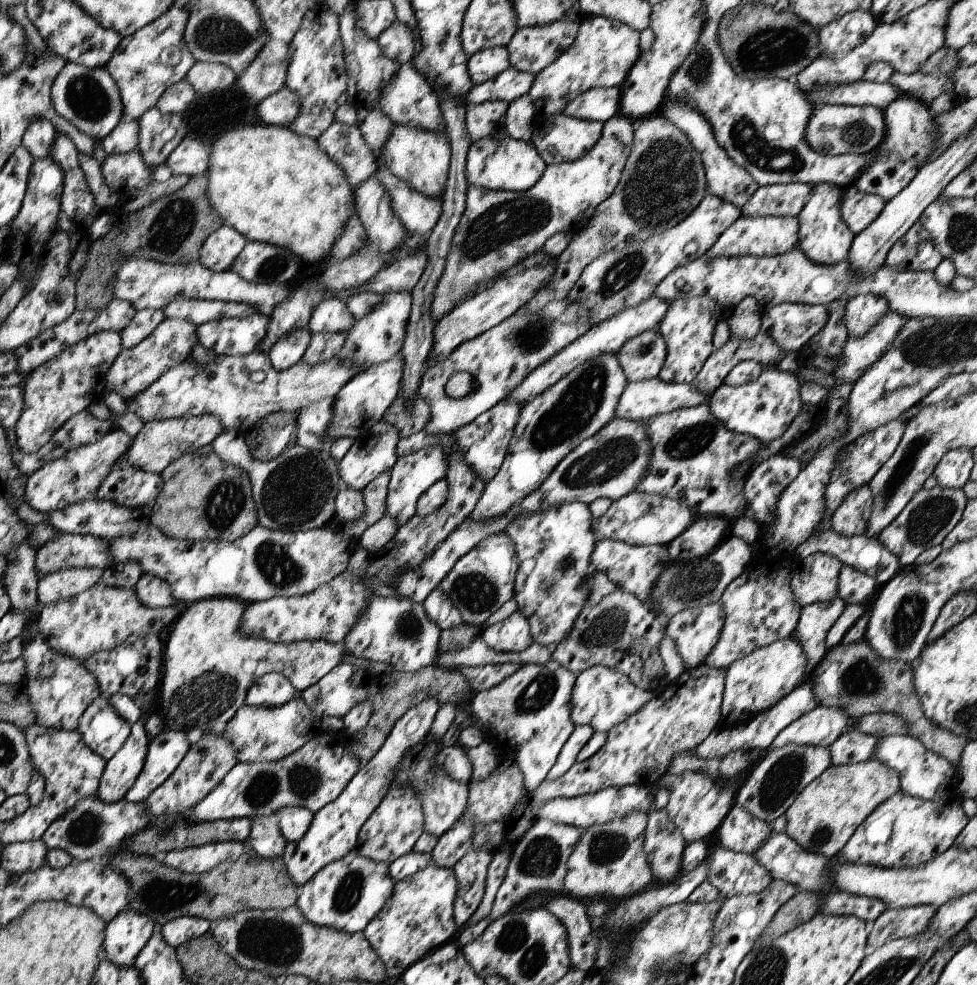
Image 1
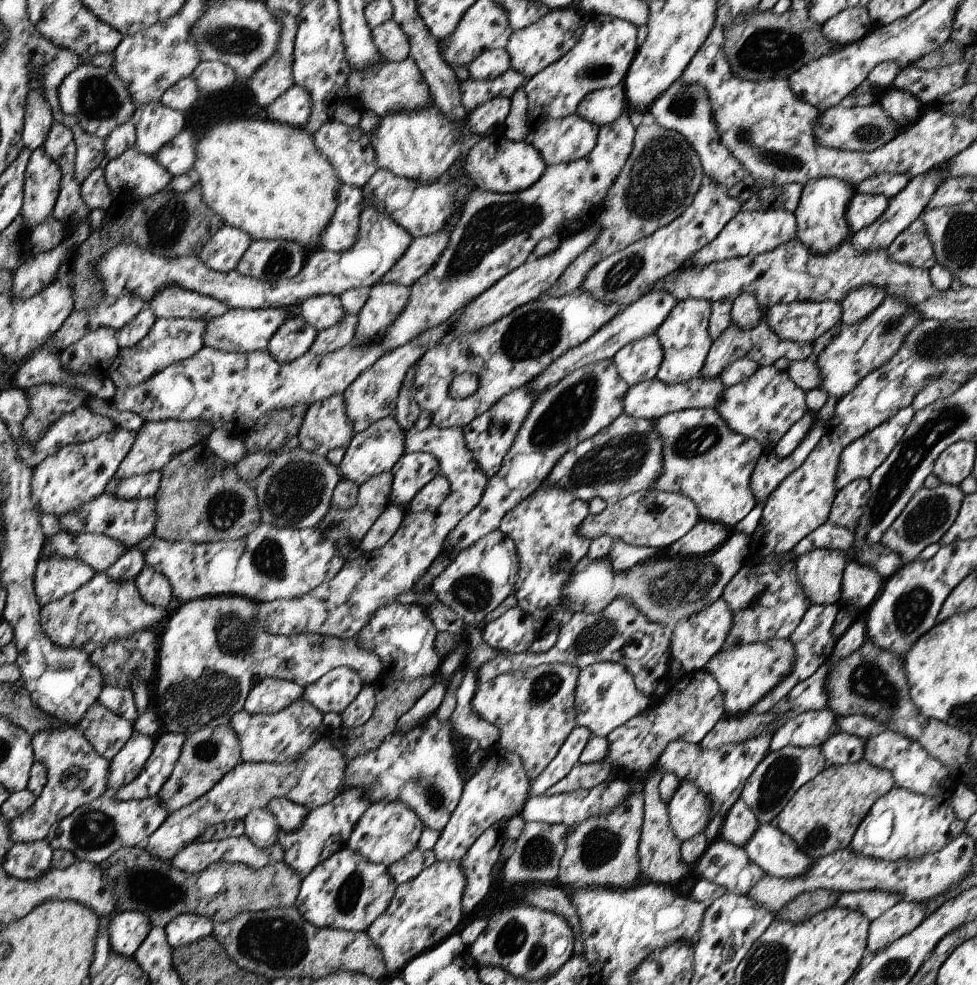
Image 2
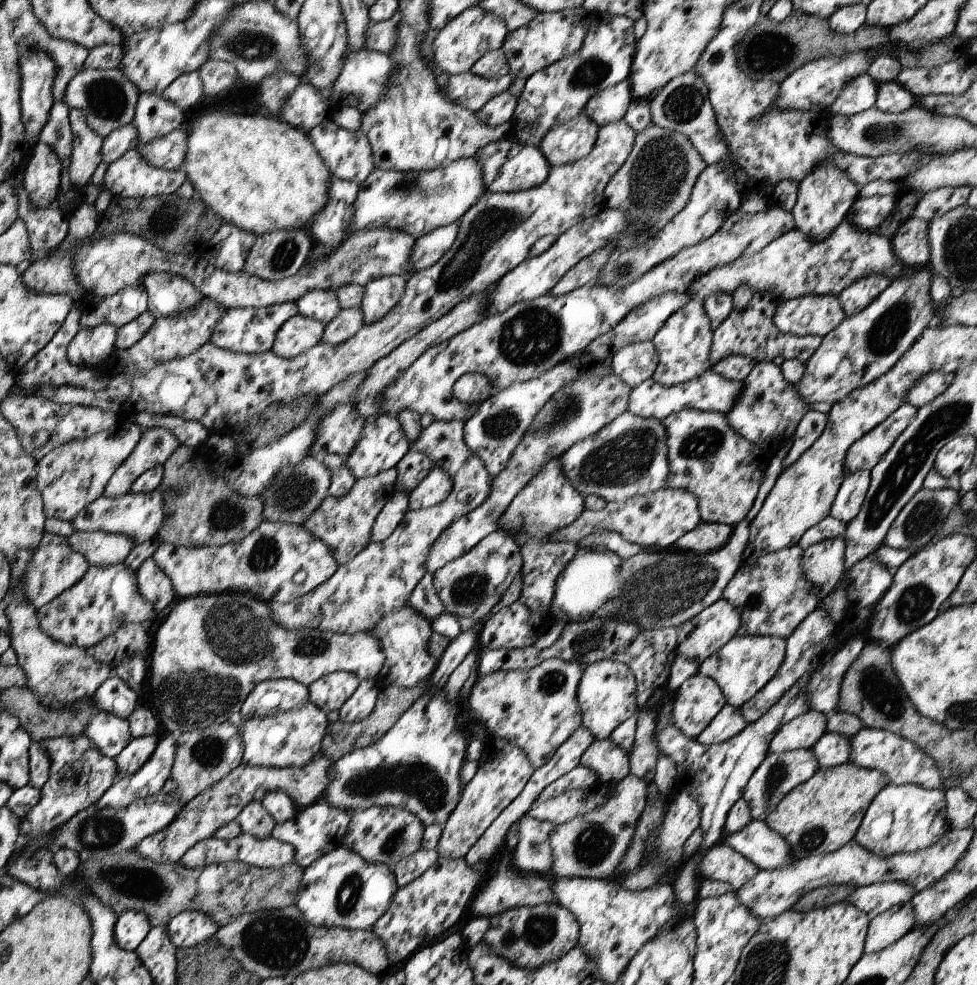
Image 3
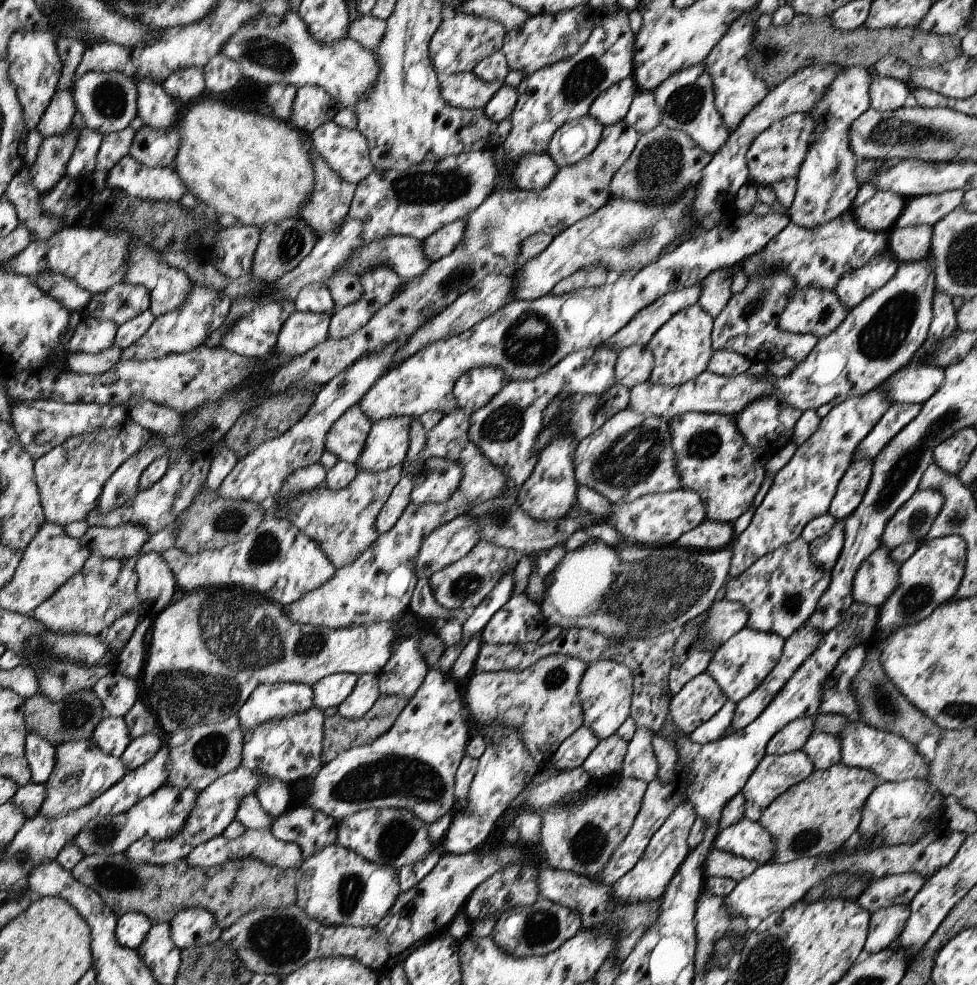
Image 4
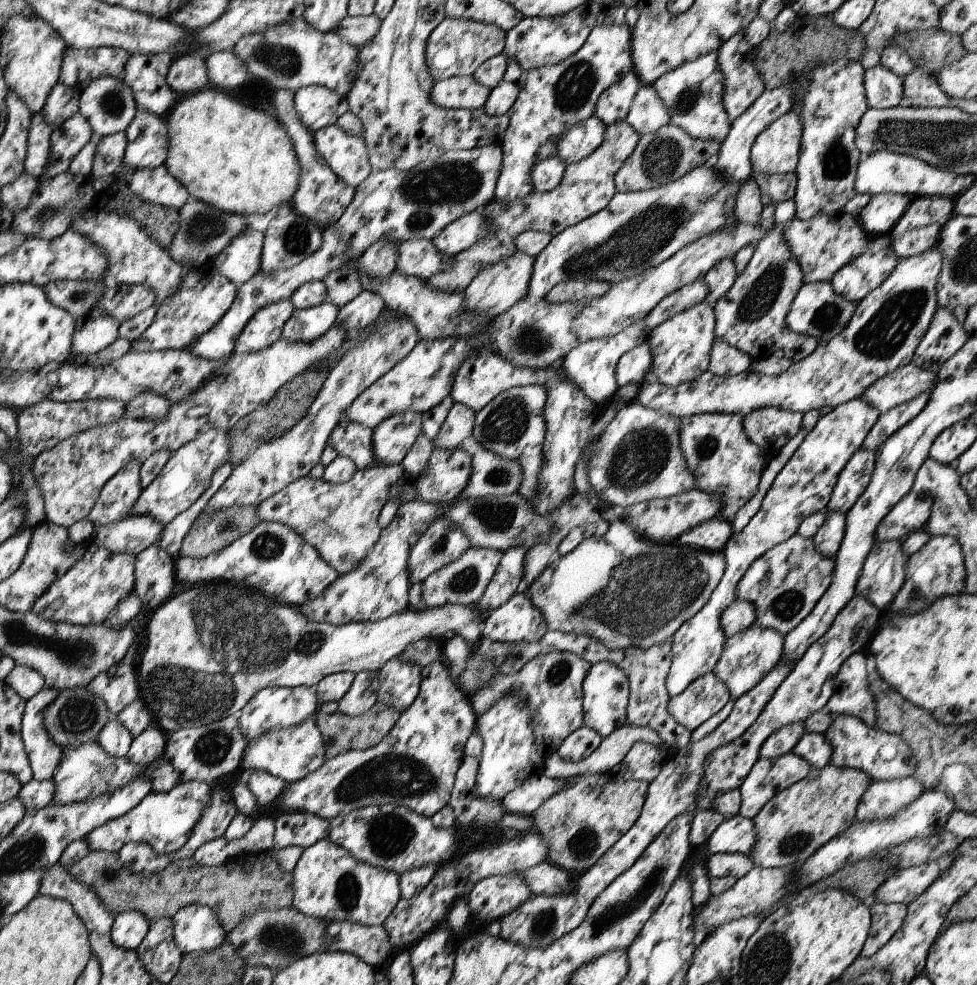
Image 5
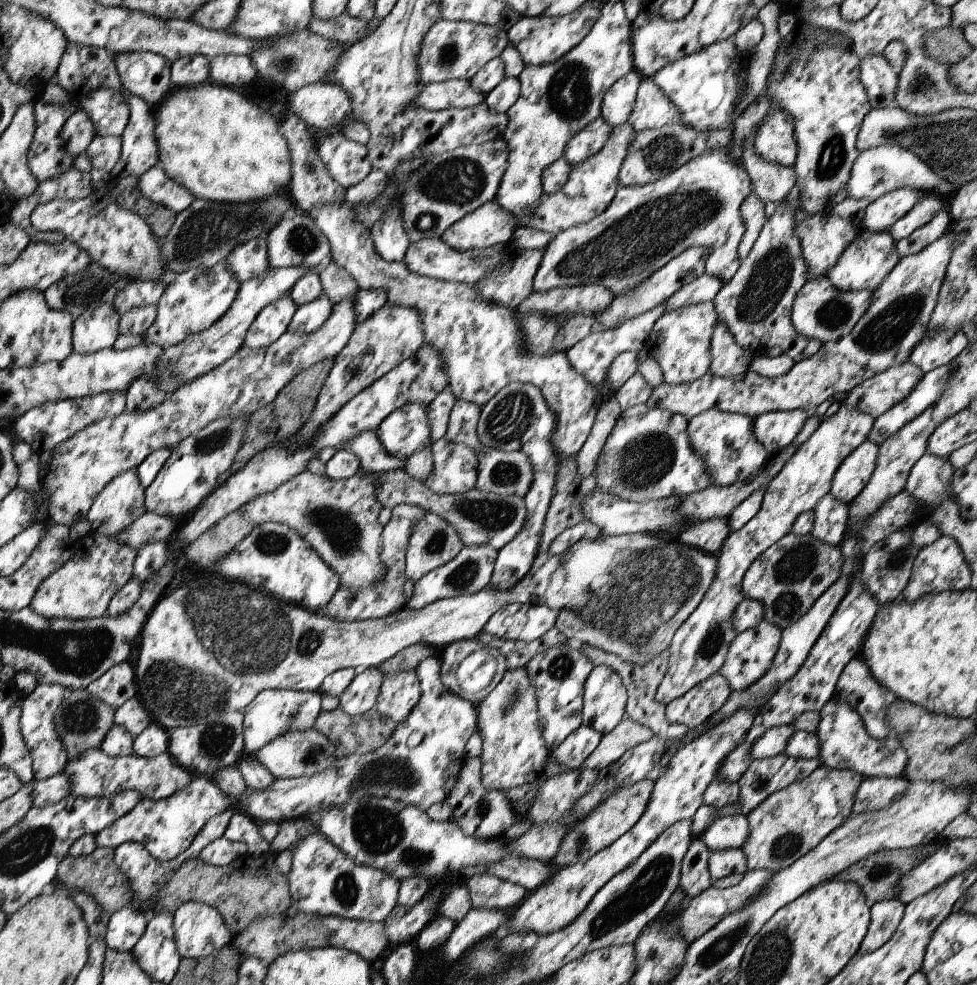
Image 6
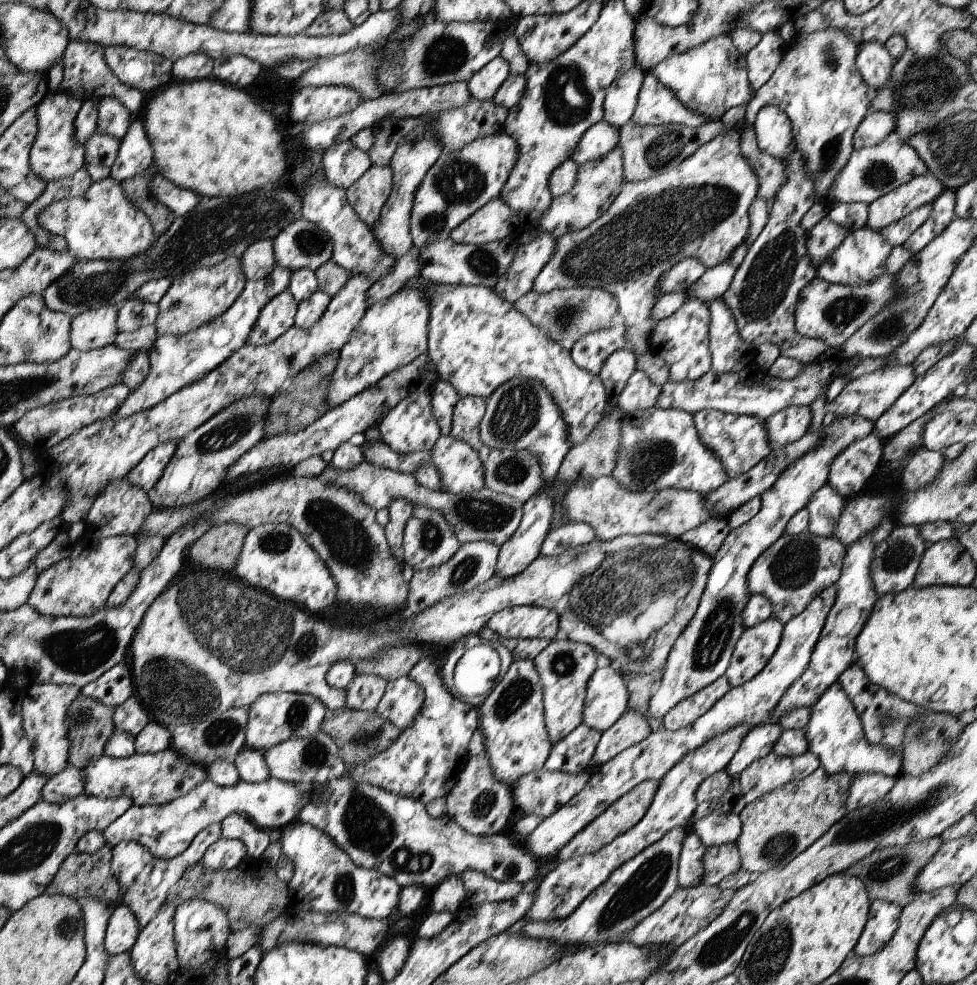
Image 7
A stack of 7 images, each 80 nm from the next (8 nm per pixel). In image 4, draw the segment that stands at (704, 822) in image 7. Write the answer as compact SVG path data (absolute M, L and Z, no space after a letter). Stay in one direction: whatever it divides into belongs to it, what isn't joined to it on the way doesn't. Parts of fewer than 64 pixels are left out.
M744 817L735 825L720 830L713 847L765 865L773 860L776 839L758 821Z

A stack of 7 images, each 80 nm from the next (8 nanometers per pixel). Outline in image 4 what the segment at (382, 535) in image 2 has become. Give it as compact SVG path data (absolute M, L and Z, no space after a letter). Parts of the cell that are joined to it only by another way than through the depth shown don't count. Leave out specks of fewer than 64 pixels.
M403 475L402 480L395 486L394 492L383 506L382 512L378 516L378 520L375 522L376 530L378 533L384 534L396 524L396 521L400 518L400 515L406 510L406 507L410 504L410 493L413 489L413 477L412 475Z

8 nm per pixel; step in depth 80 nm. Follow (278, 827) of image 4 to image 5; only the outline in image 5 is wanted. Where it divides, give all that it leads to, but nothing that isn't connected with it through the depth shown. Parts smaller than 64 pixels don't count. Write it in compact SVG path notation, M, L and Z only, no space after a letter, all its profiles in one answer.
M283 812L276 814L275 849L286 846L311 847L316 841L329 838L330 823L311 812Z

